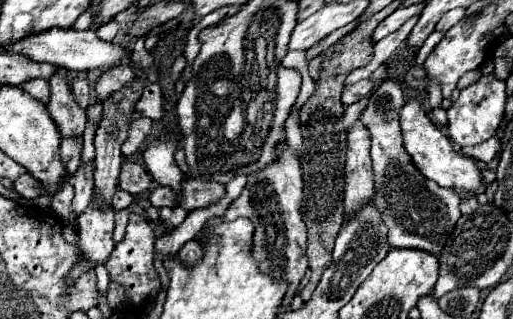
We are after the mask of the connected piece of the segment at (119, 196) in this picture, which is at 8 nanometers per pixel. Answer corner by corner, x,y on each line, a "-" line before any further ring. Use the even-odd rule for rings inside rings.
116,191
114,193
114,197
112,197
112,207
114,207
114,211
122,211
122,209
126,209
126,207
130,207
130,203
132,203
132,195
130,193
126,193
126,191

